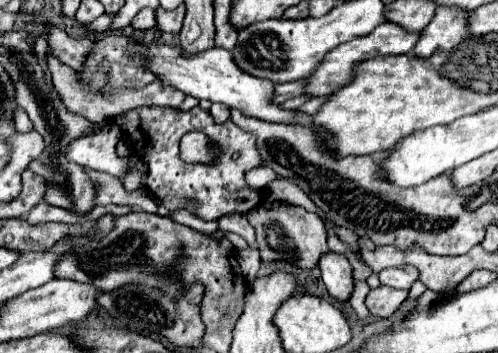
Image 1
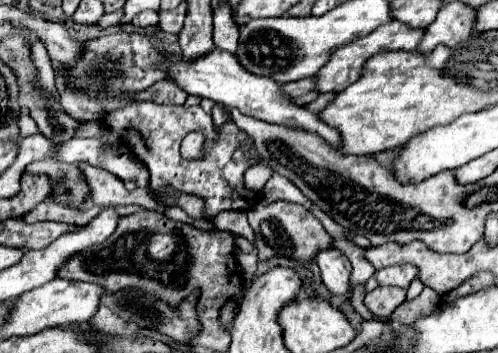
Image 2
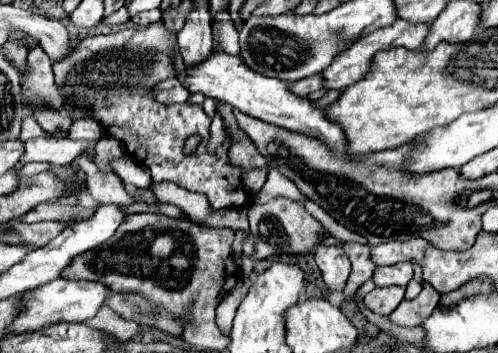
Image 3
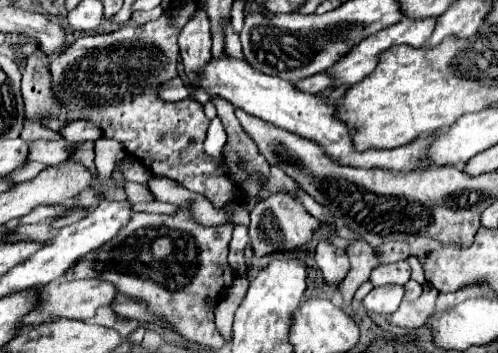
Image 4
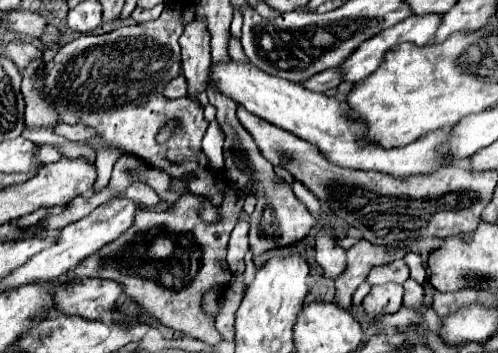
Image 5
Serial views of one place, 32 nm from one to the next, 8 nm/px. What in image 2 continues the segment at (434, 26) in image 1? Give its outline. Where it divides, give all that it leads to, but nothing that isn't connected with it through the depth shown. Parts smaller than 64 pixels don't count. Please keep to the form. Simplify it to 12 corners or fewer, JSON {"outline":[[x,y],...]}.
{"outline":[[444,4],[416,52],[454,48],[472,34],[474,8]]}

